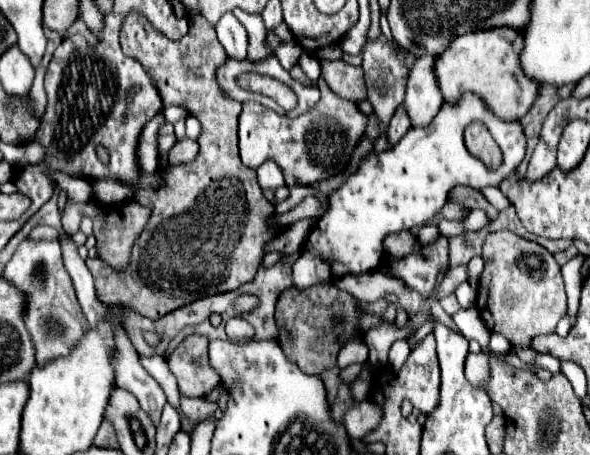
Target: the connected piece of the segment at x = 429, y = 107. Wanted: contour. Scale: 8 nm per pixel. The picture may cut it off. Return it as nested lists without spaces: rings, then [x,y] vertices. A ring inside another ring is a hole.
[[[421,56],[409,72],[407,92],[405,92],[405,110],[409,114],[411,126],[429,126],[443,106],[441,92],[433,78],[433,56]]]

